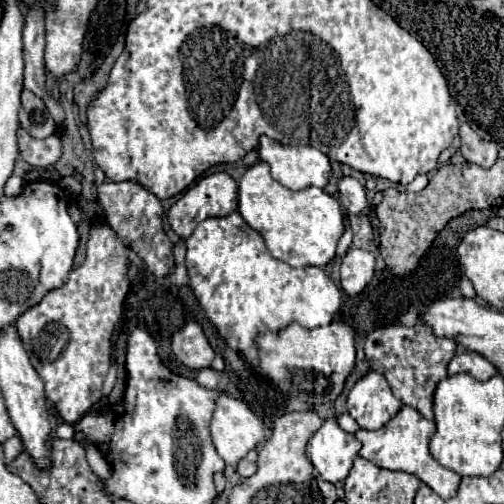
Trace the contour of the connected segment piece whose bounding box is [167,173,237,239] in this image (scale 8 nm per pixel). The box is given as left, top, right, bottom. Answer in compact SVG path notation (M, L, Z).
M213 173L199 179L189 191L185 191L175 205L167 211L167 219L171 229L181 237L187 239L195 225L207 217L225 217L237 209L237 183L227 173Z

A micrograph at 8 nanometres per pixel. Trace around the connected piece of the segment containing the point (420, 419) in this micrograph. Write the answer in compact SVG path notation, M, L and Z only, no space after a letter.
M403 405L399 409L399 413L381 429L377 431L367 431L367 429L359 429L355 433L355 437L363 443L359 455L367 461L371 461L373 465L381 467L381 469L391 469L391 471L405 471L415 475L417 479L421 479L423 483L427 483L435 493L439 493L441 497L453 497L455 489L459 487L461 477L451 471L445 469L443 465L439 465L431 453L429 453L429 439L431 433L435 433L435 423L425 419L417 409Z

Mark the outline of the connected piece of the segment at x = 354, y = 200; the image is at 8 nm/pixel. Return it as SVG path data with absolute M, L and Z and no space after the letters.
M343 175L343 177L339 177L337 187L339 187L339 199L341 199L341 203L345 205L347 211L361 213L363 209L367 209L365 189L357 179L353 179L349 175Z

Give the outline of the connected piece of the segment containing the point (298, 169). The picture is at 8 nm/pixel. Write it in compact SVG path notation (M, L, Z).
M259 139L259 157L271 165L271 175L291 191L307 187L323 189L331 177L329 159L315 147L281 145L275 139Z

